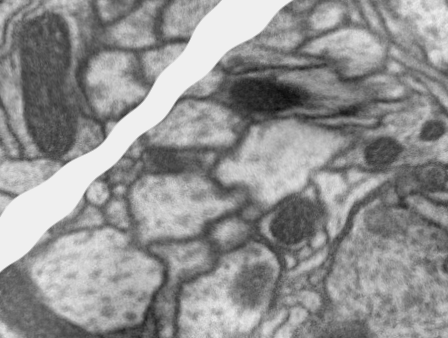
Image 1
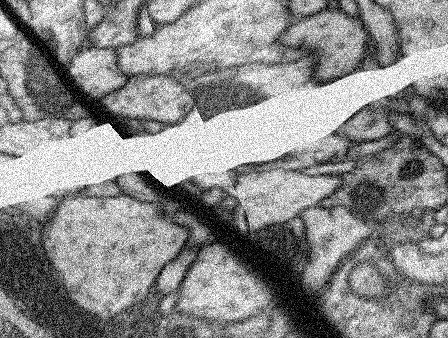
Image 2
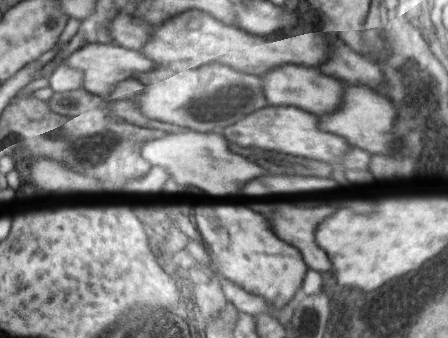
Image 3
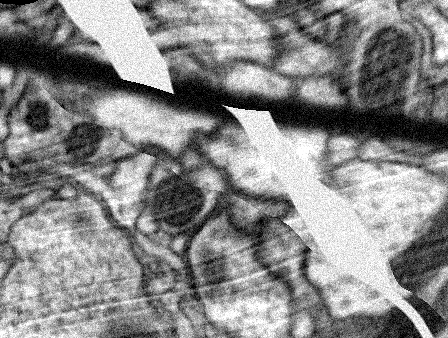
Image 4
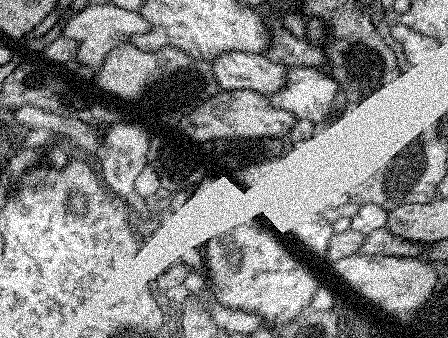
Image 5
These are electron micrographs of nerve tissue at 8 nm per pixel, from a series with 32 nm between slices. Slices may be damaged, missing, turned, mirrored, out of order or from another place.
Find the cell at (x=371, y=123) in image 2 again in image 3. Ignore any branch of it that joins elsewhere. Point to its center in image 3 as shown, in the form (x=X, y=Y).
(x=72, y=104)

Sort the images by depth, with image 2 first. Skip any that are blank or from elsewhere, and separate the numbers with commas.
2, 1, 4, 5, 3

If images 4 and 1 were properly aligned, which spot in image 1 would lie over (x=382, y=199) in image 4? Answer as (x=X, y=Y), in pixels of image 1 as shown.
(x=87, y=269)

